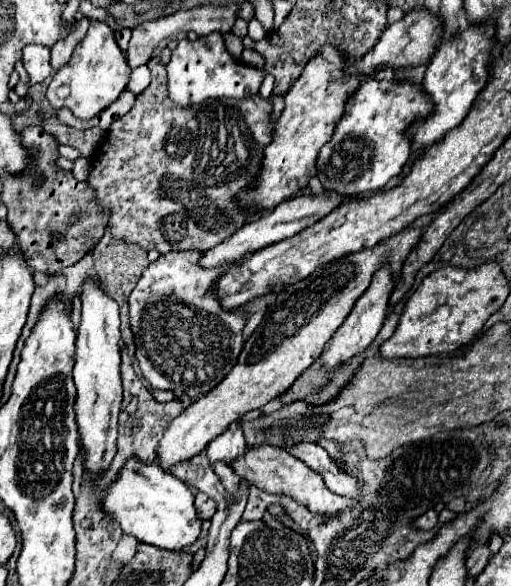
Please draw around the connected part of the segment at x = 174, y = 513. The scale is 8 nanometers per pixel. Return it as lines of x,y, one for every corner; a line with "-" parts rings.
136,458
124,464
118,480
106,490
104,510
112,514
116,522
120,522
126,534
172,552
192,546
202,530
202,520
198,518
190,486
178,480
174,474
164,472
158,464
140,464

